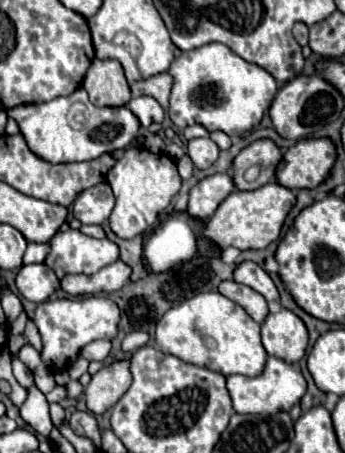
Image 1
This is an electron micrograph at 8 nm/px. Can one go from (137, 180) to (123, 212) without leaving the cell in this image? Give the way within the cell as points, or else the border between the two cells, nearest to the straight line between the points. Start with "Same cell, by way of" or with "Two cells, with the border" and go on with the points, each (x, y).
Same cell, by way of (131, 198)

